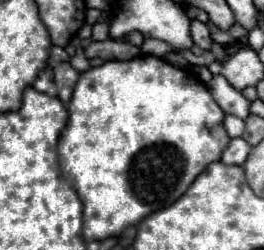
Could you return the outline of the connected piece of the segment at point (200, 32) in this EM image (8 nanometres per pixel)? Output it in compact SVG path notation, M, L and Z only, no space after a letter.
M192 20L192 38L194 38L194 44L200 46L202 50L210 50L212 48L212 38L210 38L210 32L206 28L206 24L198 22L198 20Z

